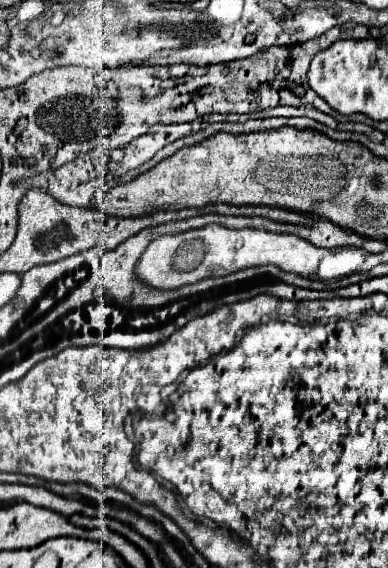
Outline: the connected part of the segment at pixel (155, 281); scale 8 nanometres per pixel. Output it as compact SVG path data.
M207 224L203 228L153 240L137 264L137 276L153 288L175 290L209 276L227 276L243 268L275 264L285 272L315 280L321 260L323 248L317 248L311 242L293 234L273 234L267 230L253 228L233 230L221 224Z

